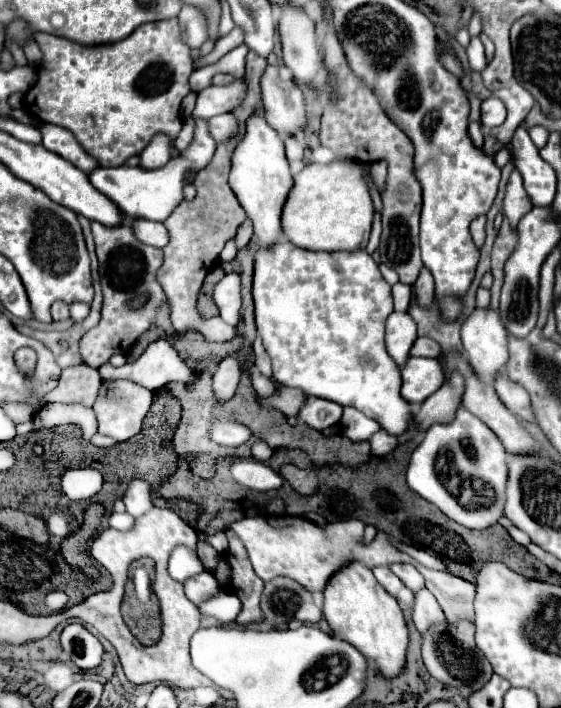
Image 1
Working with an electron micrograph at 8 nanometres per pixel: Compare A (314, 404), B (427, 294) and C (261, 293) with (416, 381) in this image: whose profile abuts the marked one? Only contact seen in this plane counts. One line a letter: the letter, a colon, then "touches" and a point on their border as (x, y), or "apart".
A: apart
B: apart
C: touches (400, 389)

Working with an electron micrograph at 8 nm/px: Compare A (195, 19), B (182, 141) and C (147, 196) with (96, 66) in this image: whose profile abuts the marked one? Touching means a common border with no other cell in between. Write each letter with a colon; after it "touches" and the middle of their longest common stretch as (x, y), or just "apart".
A: touches (180, 34)
B: touches (179, 131)
C: touches (111, 166)

